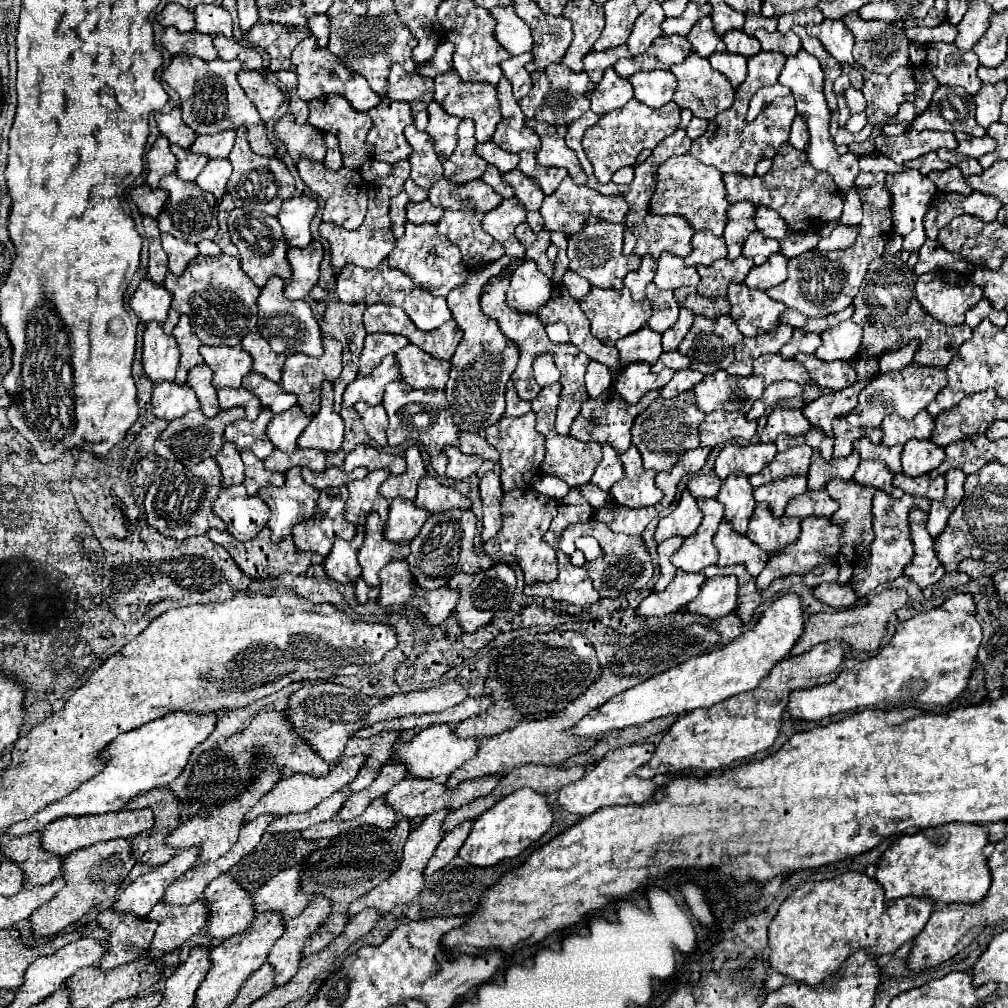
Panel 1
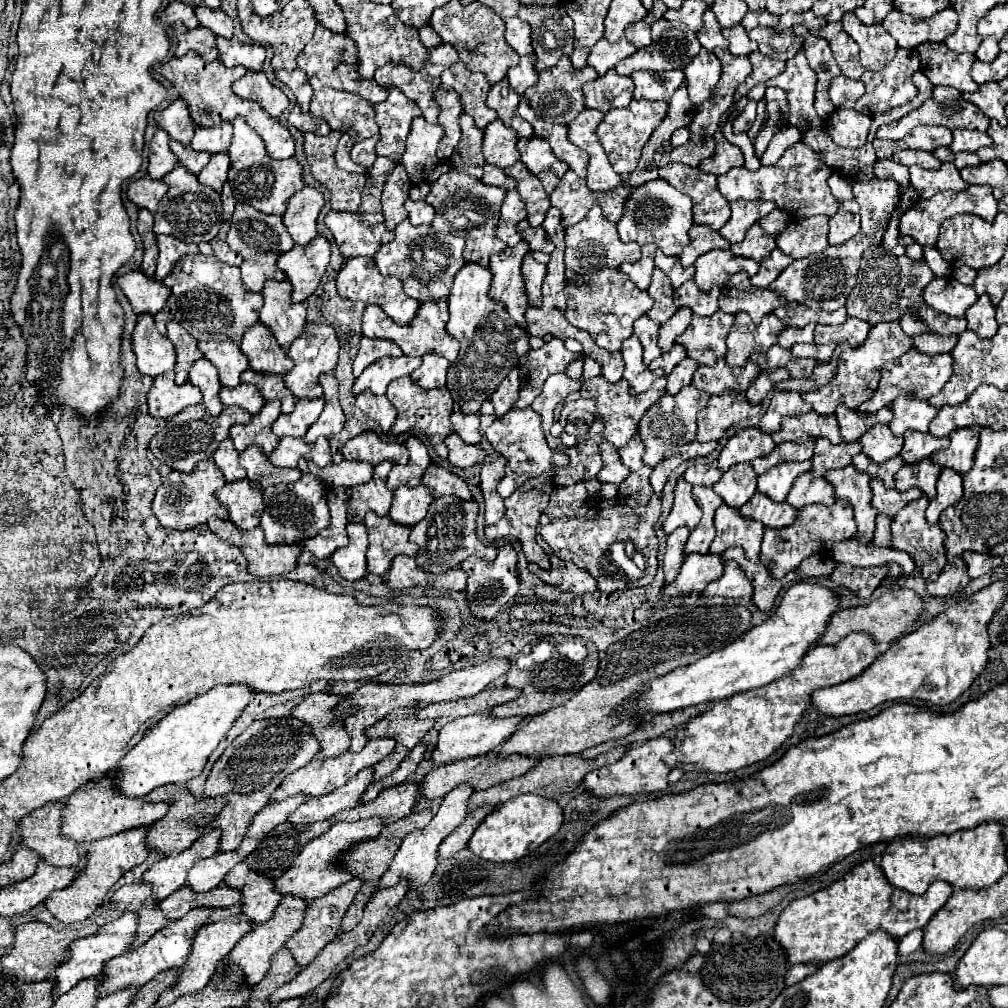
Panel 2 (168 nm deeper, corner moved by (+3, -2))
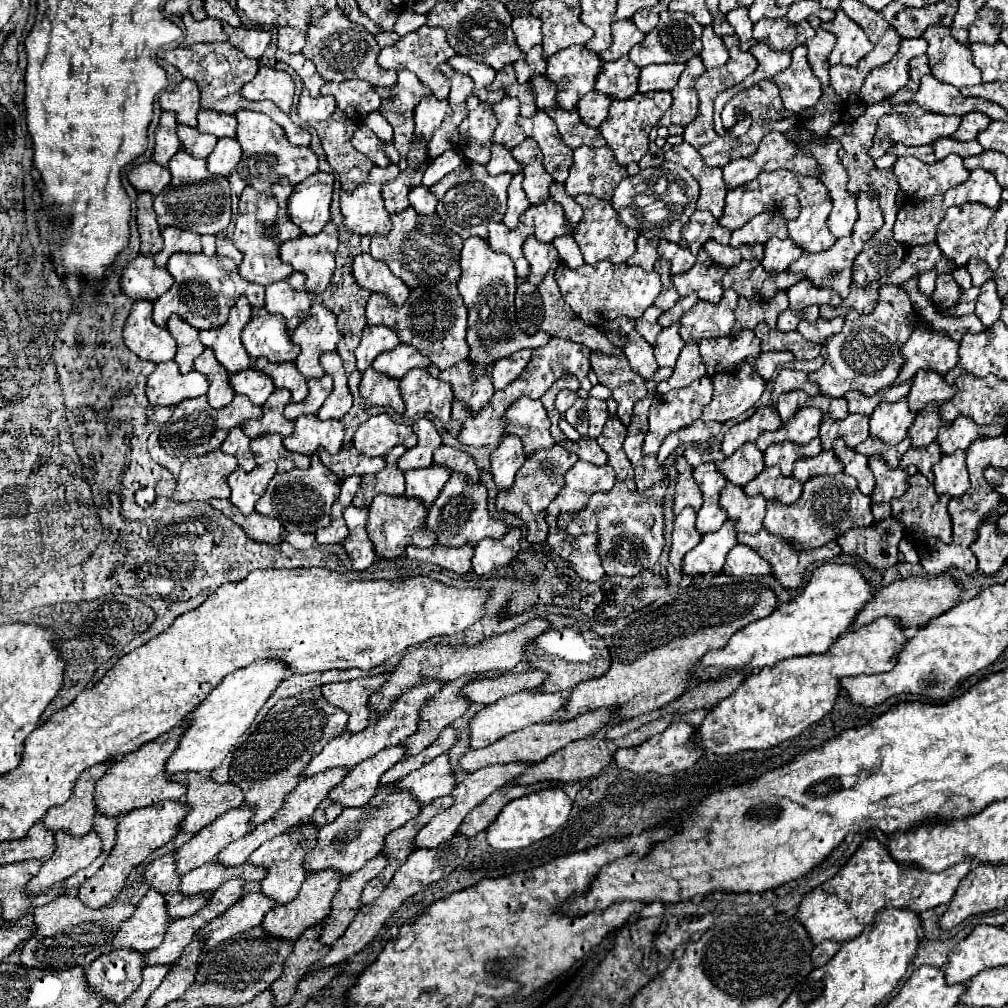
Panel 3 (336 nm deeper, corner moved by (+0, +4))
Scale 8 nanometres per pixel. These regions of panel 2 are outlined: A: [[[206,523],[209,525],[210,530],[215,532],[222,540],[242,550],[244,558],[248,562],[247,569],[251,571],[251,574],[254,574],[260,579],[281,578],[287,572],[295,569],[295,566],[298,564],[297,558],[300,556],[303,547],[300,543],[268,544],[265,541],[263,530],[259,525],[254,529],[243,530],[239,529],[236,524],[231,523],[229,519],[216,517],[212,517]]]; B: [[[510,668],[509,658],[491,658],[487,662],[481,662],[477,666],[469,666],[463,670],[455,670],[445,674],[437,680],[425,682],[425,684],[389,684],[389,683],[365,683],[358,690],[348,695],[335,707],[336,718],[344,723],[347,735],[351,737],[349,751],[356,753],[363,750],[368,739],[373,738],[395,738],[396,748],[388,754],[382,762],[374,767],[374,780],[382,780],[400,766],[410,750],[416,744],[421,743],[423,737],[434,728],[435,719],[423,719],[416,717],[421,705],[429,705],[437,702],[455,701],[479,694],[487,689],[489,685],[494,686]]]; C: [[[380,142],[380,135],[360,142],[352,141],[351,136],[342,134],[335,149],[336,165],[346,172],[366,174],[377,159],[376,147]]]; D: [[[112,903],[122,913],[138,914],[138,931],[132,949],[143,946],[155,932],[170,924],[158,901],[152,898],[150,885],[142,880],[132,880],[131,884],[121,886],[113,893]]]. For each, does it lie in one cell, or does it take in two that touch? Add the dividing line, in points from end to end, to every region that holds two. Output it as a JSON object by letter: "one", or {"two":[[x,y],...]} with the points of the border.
{"A":"one","B":{"two":[[421,704],[414,703],[391,710],[365,733],[368,738]]},"C":{"two":[[356,143],[350,150],[350,157],[367,170]]},"D":"one"}

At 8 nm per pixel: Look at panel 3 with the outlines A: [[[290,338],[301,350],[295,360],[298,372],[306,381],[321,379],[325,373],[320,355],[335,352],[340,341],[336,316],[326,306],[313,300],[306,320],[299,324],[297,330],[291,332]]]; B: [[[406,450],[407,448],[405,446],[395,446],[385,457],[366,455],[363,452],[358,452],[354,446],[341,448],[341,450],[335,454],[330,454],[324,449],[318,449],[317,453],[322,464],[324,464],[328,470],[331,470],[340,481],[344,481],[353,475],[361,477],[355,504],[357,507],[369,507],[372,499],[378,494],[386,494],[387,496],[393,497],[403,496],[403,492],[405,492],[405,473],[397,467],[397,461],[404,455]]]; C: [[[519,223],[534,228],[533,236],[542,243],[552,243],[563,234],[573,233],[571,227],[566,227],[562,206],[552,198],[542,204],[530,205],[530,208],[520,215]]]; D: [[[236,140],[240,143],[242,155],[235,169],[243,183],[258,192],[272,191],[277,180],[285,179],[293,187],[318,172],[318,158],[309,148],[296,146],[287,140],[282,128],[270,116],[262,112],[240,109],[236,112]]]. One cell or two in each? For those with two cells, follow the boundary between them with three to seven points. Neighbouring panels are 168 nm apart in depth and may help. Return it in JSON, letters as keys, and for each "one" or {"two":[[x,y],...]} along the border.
{"A":"one","B":{"two":[[385,457],[382,469],[375,473],[366,473],[361,477]]},"C":"one","D":"one"}

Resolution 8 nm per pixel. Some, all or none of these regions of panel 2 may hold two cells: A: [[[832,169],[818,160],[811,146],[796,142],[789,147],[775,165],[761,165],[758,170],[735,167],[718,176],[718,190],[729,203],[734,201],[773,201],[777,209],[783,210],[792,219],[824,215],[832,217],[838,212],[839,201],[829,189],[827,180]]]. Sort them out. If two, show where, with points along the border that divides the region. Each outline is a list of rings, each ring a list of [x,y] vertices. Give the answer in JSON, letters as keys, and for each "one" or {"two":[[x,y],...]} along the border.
{"A":"one"}

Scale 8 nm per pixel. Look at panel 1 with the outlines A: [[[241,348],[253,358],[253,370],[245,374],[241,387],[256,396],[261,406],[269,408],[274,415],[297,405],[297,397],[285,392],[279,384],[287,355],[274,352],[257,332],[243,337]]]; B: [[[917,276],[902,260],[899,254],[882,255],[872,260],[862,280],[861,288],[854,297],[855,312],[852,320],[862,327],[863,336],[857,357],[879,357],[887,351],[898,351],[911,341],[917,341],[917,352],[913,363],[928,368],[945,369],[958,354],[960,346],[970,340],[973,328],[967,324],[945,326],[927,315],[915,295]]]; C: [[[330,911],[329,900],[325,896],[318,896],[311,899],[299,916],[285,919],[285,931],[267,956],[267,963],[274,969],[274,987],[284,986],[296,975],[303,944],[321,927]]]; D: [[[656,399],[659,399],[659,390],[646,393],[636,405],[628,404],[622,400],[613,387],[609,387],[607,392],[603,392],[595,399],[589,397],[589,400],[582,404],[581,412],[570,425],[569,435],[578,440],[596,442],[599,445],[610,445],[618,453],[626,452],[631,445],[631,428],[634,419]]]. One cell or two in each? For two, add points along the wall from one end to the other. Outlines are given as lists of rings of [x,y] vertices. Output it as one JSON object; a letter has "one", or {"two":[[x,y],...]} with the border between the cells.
{"A":{"two":[[253,370],[267,379],[278,383]]},"B":"one","C":"one","D":"one"}

